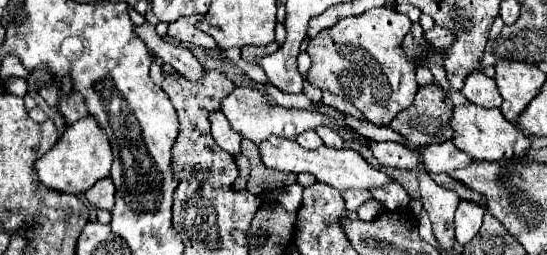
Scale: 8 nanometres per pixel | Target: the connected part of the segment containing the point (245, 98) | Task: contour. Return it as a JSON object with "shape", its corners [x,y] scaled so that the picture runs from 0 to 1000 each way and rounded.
{"shape":[[[426,345],[426,361],[408,384],[404,400],[404,439],[415,455],[419,486],[426,510],[433,510],[444,541],[455,541],[463,557],[481,557],[492,525],[503,525],[503,533],[514,533],[514,541],[528,541],[528,549],[539,549],[550,518],[558,510],[569,510],[576,502],[580,486],[598,486],[605,494],[612,518],[620,518],[620,533],[631,549],[631,557],[649,557],[649,565],[660,565],[656,549],[645,541],[645,510],[620,510],[616,486],[598,463],[598,455],[587,455],[587,447],[576,447],[576,439],[558,439],[558,431],[525,431],[525,424],[514,424],[514,416],[503,416],[503,408],[488,408],[488,384],[466,353],[466,345]]]}

